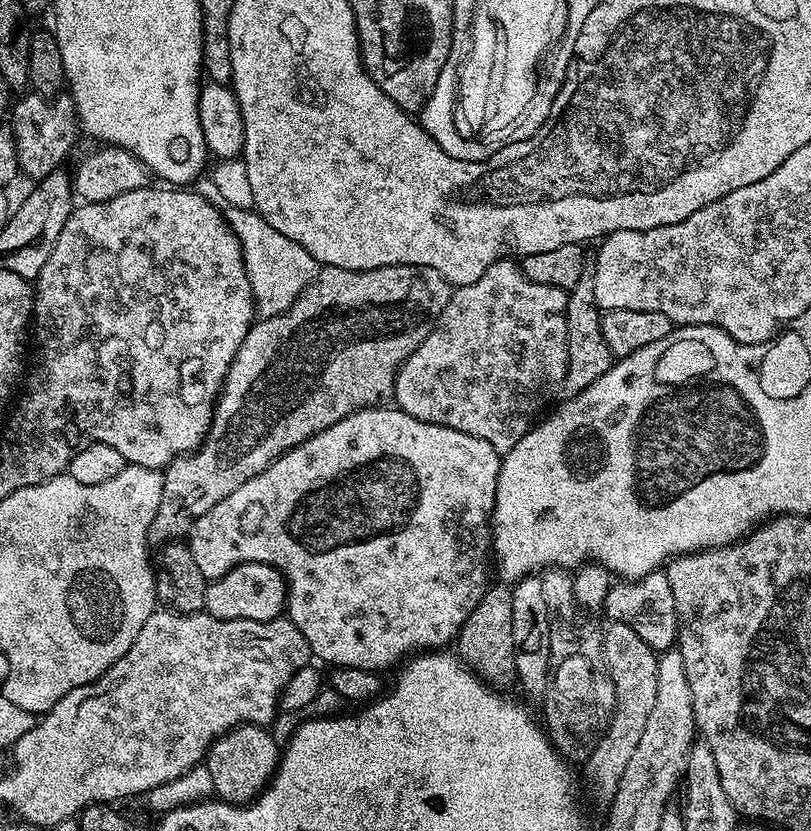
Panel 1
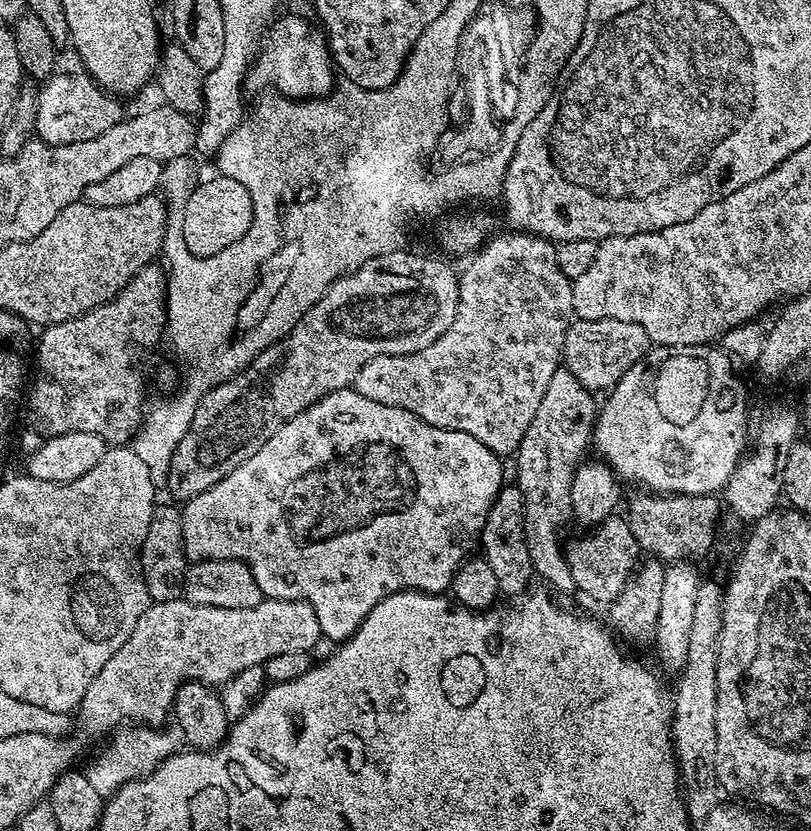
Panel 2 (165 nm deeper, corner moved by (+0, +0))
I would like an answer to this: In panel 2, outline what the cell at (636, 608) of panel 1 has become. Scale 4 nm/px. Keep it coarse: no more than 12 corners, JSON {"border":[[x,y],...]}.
{"border":[[617,514],[567,545],[579,591],[611,602],[642,560]]}

